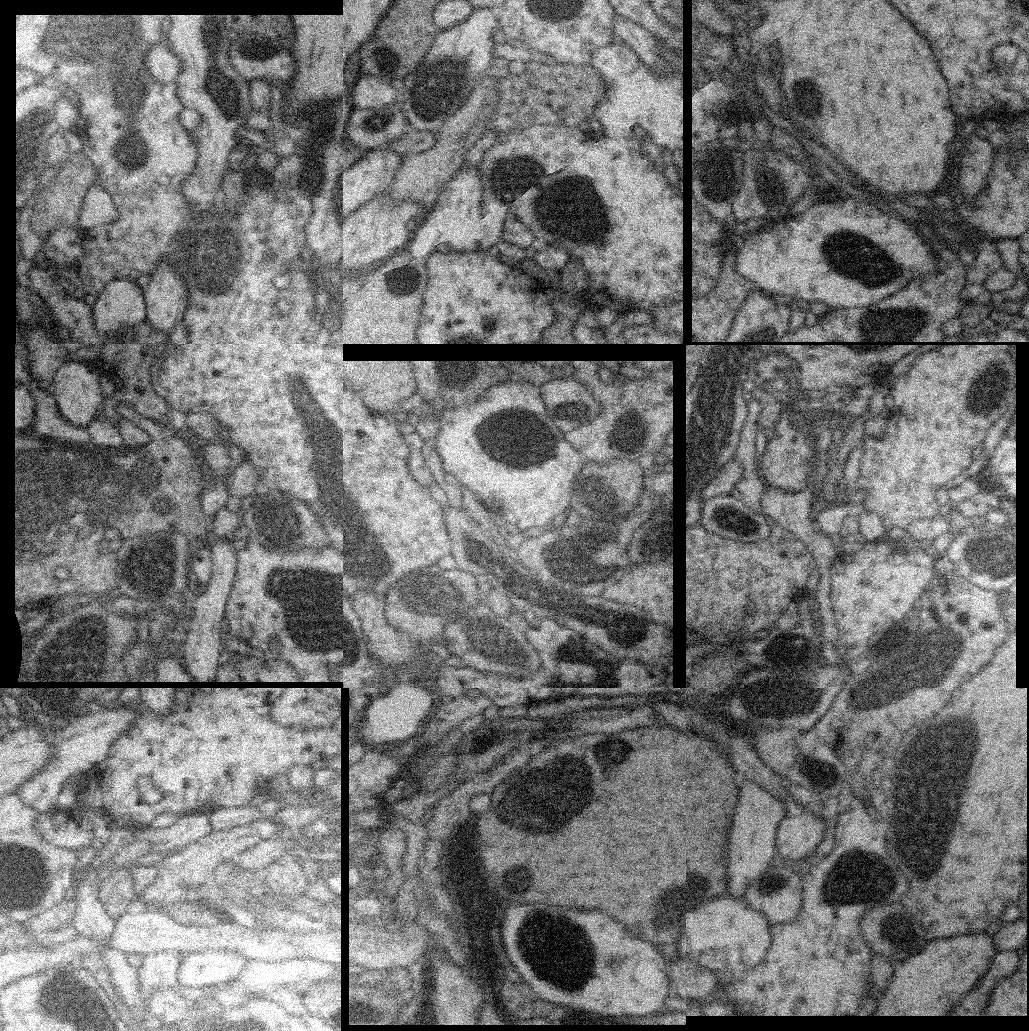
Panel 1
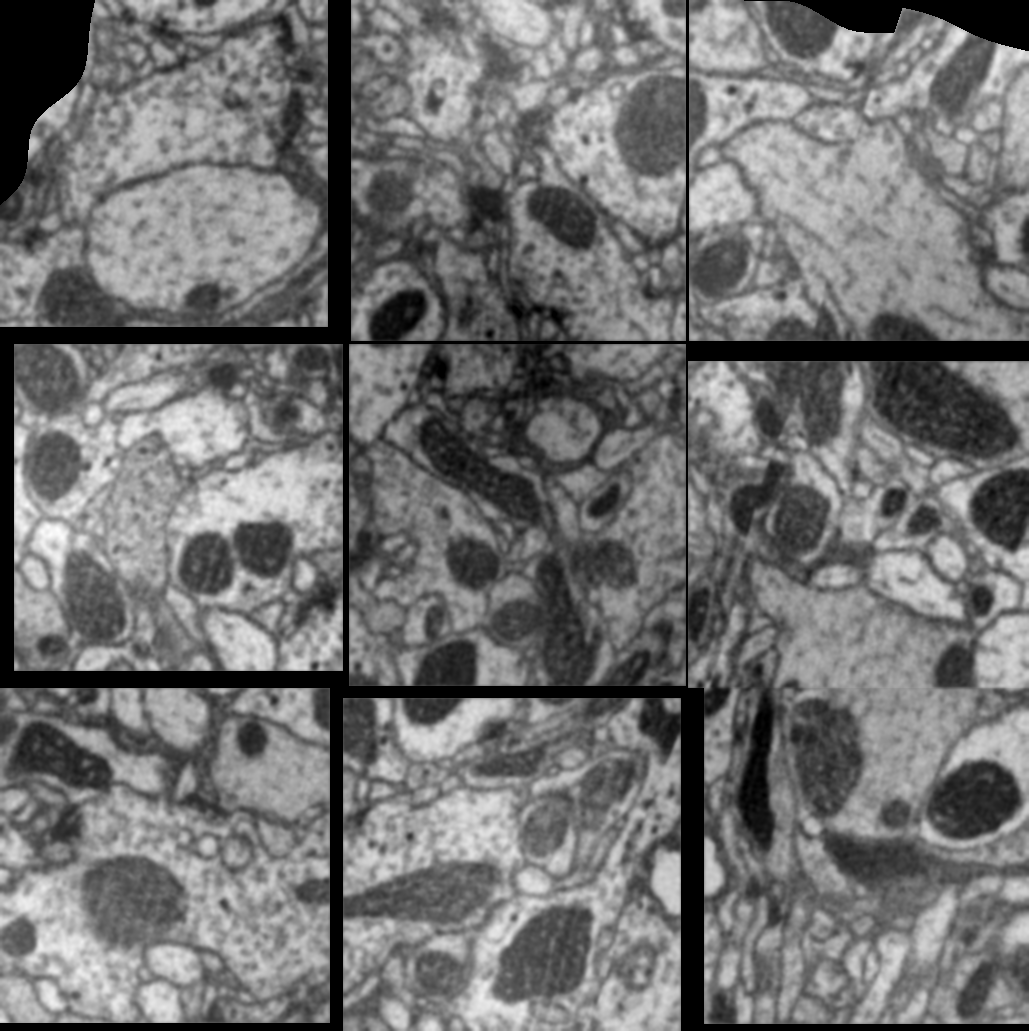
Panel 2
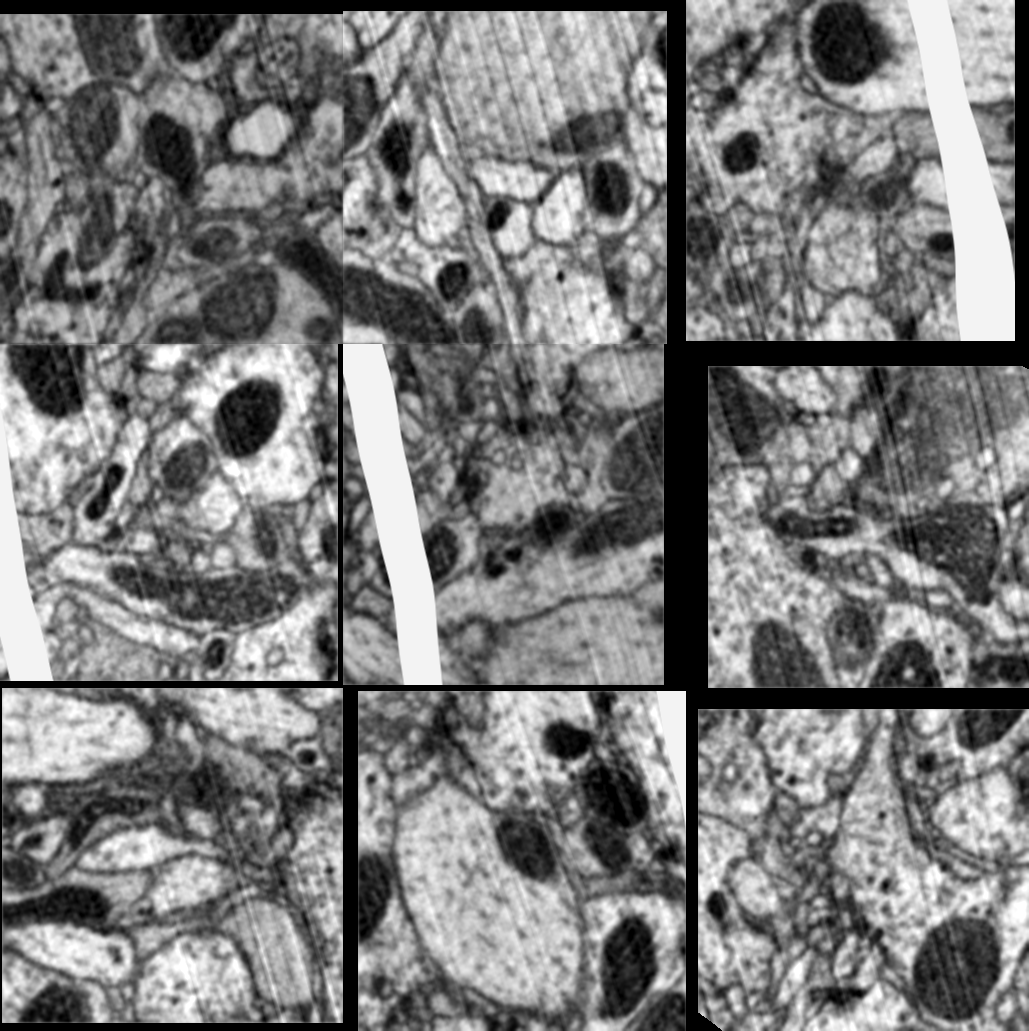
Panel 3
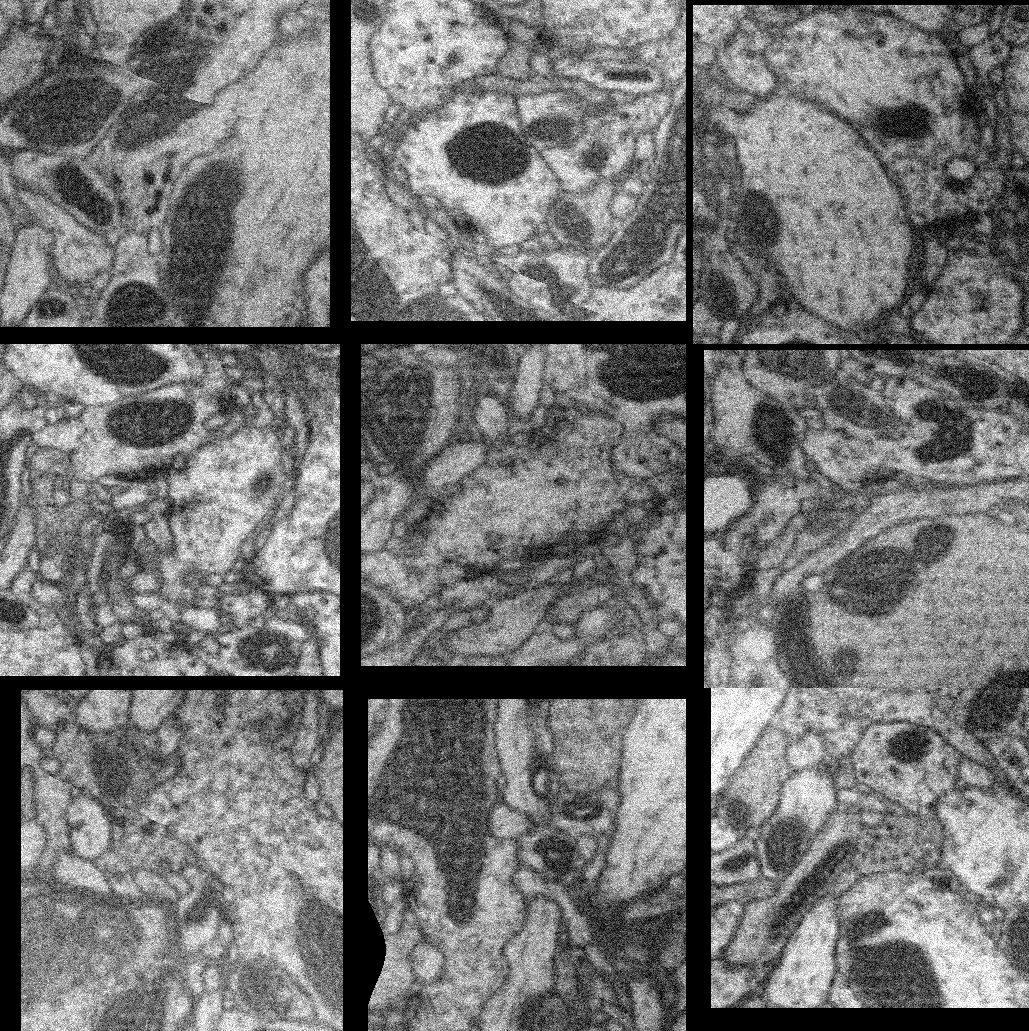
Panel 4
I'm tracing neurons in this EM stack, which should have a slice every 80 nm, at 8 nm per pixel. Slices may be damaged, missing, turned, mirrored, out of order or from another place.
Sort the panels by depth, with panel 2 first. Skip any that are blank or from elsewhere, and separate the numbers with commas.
2, 1, 4, 3

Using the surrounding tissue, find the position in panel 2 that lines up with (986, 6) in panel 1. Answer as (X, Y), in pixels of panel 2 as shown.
(177, 100)

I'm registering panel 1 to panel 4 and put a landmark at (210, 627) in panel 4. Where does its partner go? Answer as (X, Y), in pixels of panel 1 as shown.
(937, 532)

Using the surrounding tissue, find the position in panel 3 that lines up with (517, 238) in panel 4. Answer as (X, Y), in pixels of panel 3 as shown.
(305, 491)

